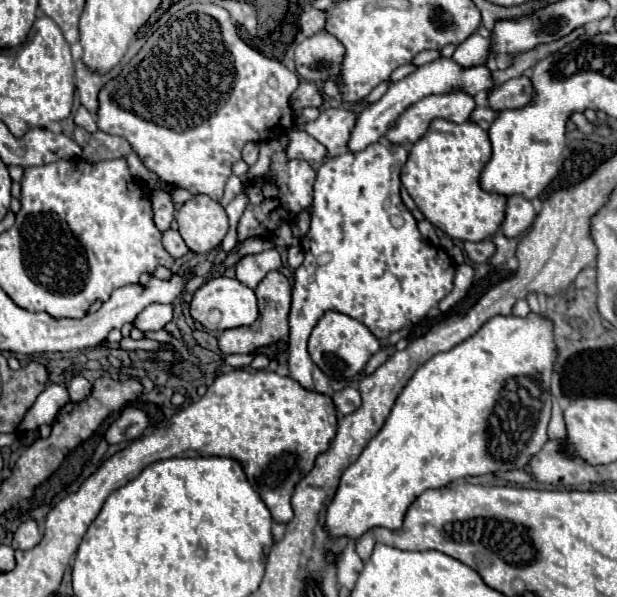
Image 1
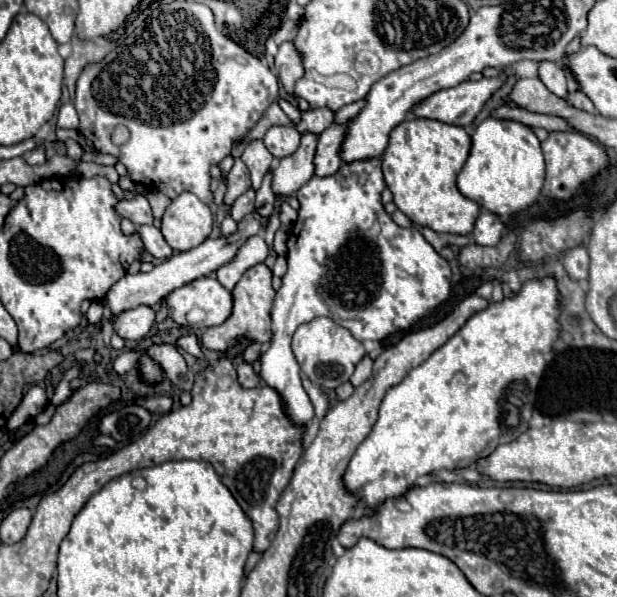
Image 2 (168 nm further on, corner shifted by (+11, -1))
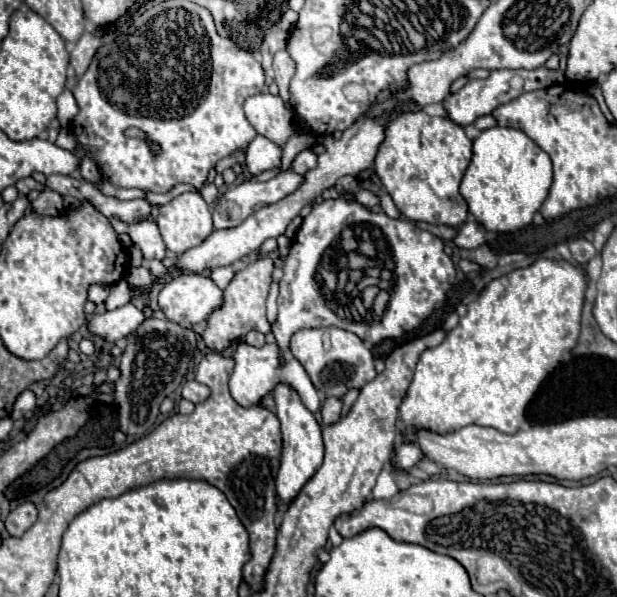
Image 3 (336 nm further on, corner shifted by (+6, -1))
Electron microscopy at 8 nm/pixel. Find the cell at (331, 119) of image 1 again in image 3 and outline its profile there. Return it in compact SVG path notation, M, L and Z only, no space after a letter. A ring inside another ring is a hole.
M280 171L274 179L266 183L258 181L244 181L240 185L234 185L218 197L212 219L214 229L228 229L242 223L246 217L250 217L254 211L272 205L298 189L302 183L302 175L296 175L292 171Z

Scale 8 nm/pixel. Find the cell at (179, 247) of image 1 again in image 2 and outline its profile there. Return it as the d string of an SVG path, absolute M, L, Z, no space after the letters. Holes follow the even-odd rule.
M143 225L139 227L139 233L141 233L141 239L143 239L143 245L145 249L157 257L157 259L169 259L173 255L173 249L167 245L165 237L161 235L161 231L153 225Z

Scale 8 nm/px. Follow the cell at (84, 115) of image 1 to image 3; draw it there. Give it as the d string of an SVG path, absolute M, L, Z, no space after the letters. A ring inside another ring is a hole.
M64 89L62 95L58 97L58 119L62 123L62 127L68 129L70 121L74 119L74 115L78 113L78 105L76 105L76 99L72 95L70 89Z

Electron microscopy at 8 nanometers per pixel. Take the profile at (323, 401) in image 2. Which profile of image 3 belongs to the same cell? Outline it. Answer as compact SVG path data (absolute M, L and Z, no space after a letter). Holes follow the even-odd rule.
M240 343L236 347L232 359L234 359L234 371L230 375L230 393L238 405L242 405L242 407L258 405L278 383L286 383L298 393L298 397L302 399L302 403L306 405L308 411L312 411L312 413L320 411L320 395L312 387L312 381L306 375L304 367L292 357L286 357L286 359L280 357L280 347L276 343L262 345L262 347L252 347L248 343Z

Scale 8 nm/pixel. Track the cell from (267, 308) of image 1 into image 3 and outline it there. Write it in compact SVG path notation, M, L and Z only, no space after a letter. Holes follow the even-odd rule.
M266 255L266 257L260 257L254 263L246 265L244 269L240 269L234 275L234 279L224 289L222 307L218 307L218 311L210 313L206 331L202 333L202 341L208 349L224 351L232 341L242 339L252 329L256 329L260 333L270 331L270 323L266 319L266 297L268 297L268 289L270 289L270 283L272 283L272 267L274 267L274 263Z

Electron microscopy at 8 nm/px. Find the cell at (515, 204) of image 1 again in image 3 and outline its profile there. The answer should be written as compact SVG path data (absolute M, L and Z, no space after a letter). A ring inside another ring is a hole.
M468 219L458 227L458 235L454 237L454 243L460 249L476 249L484 243L484 235L486 235L486 229L478 221Z

